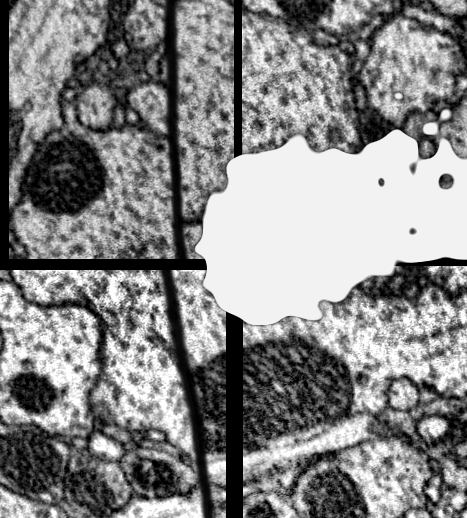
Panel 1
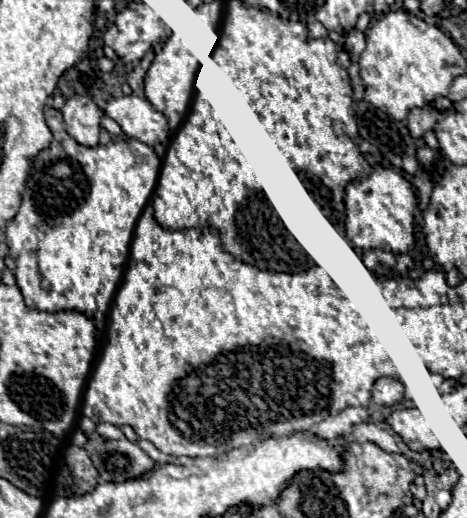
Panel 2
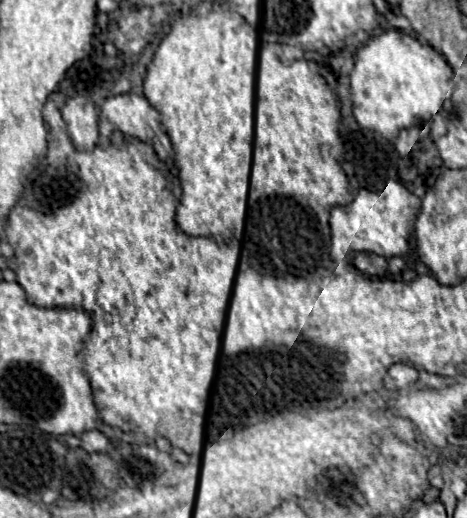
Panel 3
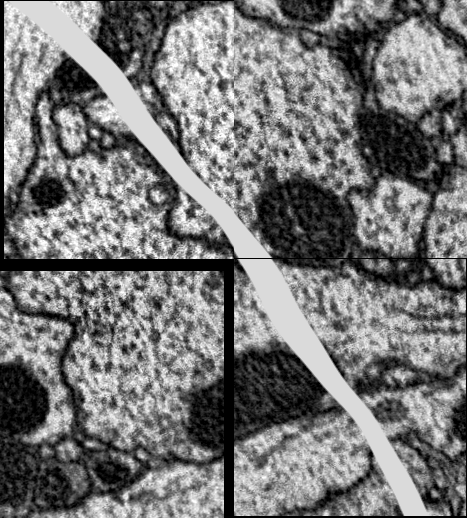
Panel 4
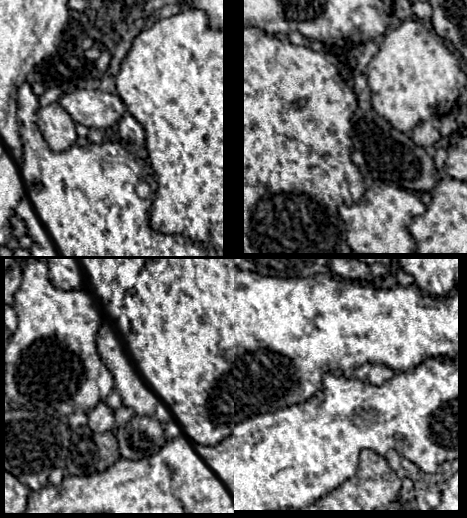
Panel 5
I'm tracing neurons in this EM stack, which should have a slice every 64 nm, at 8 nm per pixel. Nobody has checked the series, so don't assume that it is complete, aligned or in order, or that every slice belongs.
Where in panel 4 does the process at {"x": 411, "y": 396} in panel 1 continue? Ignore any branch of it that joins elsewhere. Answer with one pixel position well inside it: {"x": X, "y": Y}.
{"x": 394, "y": 378}

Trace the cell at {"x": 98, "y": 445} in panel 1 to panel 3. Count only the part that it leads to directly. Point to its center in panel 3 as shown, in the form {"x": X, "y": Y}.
{"x": 93, "y": 441}

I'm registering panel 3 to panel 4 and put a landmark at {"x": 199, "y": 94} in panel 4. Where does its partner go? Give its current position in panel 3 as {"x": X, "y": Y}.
{"x": 193, "y": 108}

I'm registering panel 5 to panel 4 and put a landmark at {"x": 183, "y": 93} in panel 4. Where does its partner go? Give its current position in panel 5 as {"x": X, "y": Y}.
{"x": 151, "y": 100}

